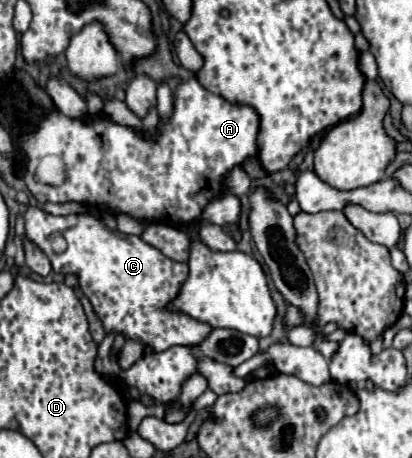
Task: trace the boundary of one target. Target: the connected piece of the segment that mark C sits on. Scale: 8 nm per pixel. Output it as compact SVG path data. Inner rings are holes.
M30 206L24 212L24 222L26 240L32 240L48 256L52 270L78 276L78 286L90 300L106 334L124 334L126 340L138 340L152 352L164 352L172 346L202 344L212 332L210 324L168 308L188 278L188 264L170 260L140 236L108 230L92 214L52 216ZM54 236L66 238L66 252L52 252Z

